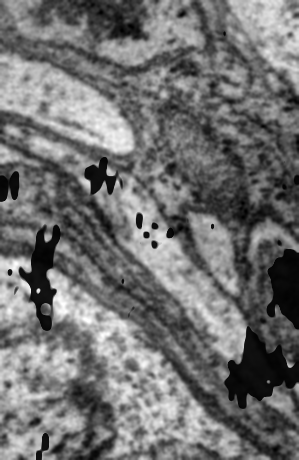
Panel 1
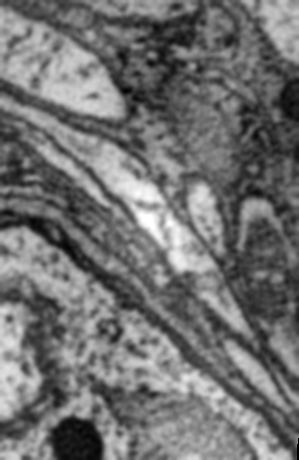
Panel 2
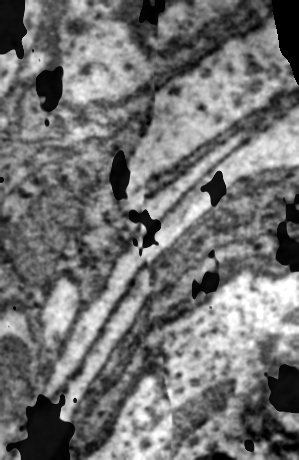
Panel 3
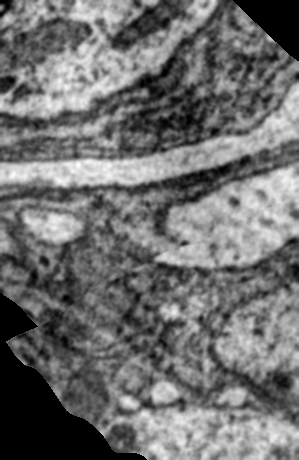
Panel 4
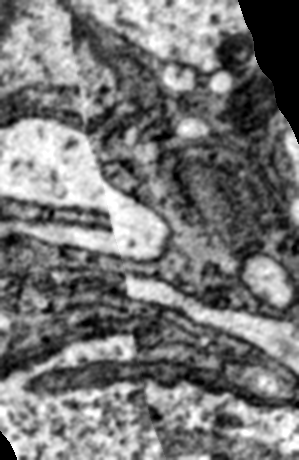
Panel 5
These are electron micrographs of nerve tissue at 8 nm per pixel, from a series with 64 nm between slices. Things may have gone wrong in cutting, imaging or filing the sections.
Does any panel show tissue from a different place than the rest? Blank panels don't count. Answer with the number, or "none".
none

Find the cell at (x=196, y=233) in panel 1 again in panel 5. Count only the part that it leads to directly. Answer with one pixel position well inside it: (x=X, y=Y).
(x=270, y=283)

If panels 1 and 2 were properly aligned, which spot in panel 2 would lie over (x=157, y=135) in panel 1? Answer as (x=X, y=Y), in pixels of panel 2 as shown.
(x=138, y=87)

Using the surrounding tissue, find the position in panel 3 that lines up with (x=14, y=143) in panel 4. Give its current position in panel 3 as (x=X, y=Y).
(x=102, y=403)

